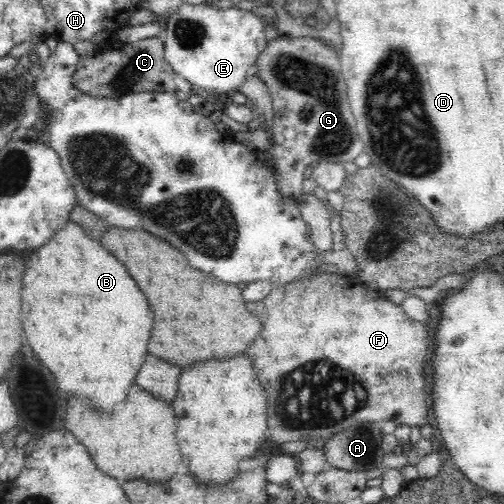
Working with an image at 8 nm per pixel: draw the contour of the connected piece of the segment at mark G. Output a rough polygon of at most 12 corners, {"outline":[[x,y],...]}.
{"outline":[[267,41],[254,66],[273,102],[276,188],[355,162],[363,142],[338,53]]}

